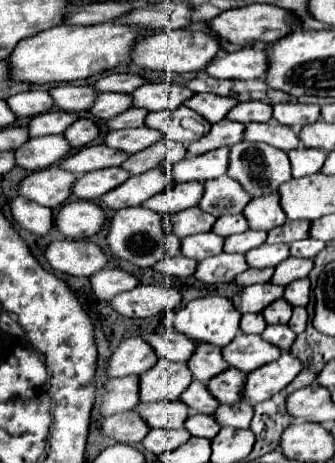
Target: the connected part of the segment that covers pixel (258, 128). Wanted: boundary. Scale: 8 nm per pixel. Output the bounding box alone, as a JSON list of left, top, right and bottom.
[245,121,299,153]

